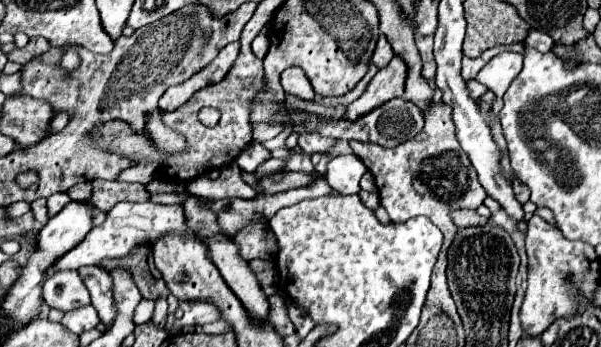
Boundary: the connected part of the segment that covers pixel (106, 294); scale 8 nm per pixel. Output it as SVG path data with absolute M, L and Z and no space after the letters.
M83 266L83 270L79 270L79 276L91 294L91 304L95 306L99 320L109 330L113 326L115 316L117 316L117 308L115 308L115 300L113 300L111 274L99 266Z

